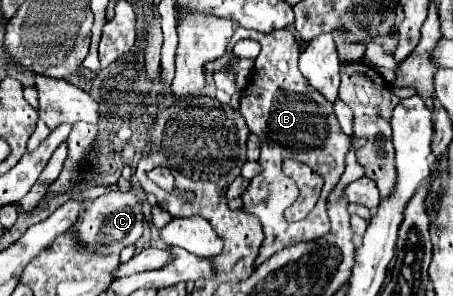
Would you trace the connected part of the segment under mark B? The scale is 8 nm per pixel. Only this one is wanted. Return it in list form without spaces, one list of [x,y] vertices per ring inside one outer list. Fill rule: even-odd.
[[[237,26],[229,42],[227,54],[232,52],[233,46],[244,37],[253,38],[261,44],[261,54],[255,60],[253,80],[243,90],[241,106],[239,106],[249,130],[261,138],[259,164],[263,172],[255,176],[249,188],[243,192],[243,202],[245,202],[243,208],[259,216],[265,232],[265,240],[261,244],[254,264],[258,267],[275,252],[291,244],[311,242],[329,232],[325,202],[329,192],[337,186],[339,174],[343,174],[343,162],[349,150],[349,138],[339,128],[337,116],[333,112],[333,104],[327,102],[313,86],[309,86],[303,74],[299,74],[299,66],[297,66],[299,44],[295,42],[289,30],[263,34],[257,30]],[[283,158],[299,158],[325,180],[325,186],[315,210],[311,210],[311,214],[301,222],[287,222],[284,218],[284,211],[295,202],[299,196],[299,189],[296,183],[282,172]],[[277,201],[280,201],[280,205]]]

